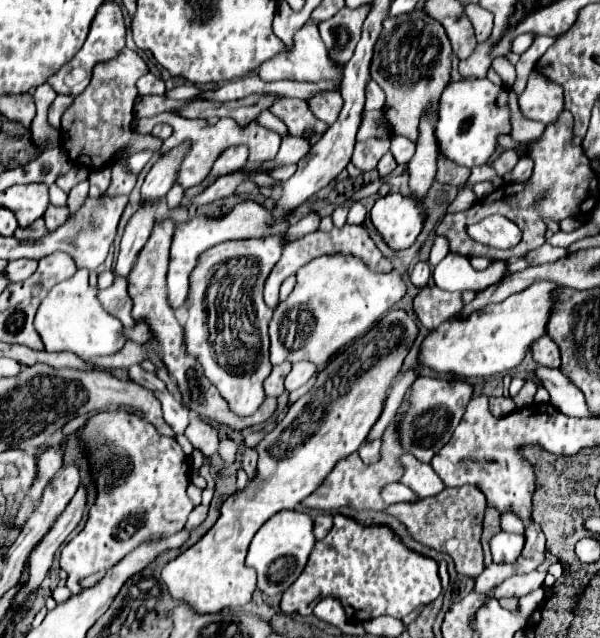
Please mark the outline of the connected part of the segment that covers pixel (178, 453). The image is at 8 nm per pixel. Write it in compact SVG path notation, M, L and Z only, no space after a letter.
M125 409L101 411L87 419L77 431L87 457L91 481L97 485L97 499L89 509L83 531L73 537L61 551L61 569L69 573L67 587L81 593L81 579L109 571L129 551L137 549L157 535L175 535L185 527L193 503L187 497L189 459L171 437L163 437L143 417Z

